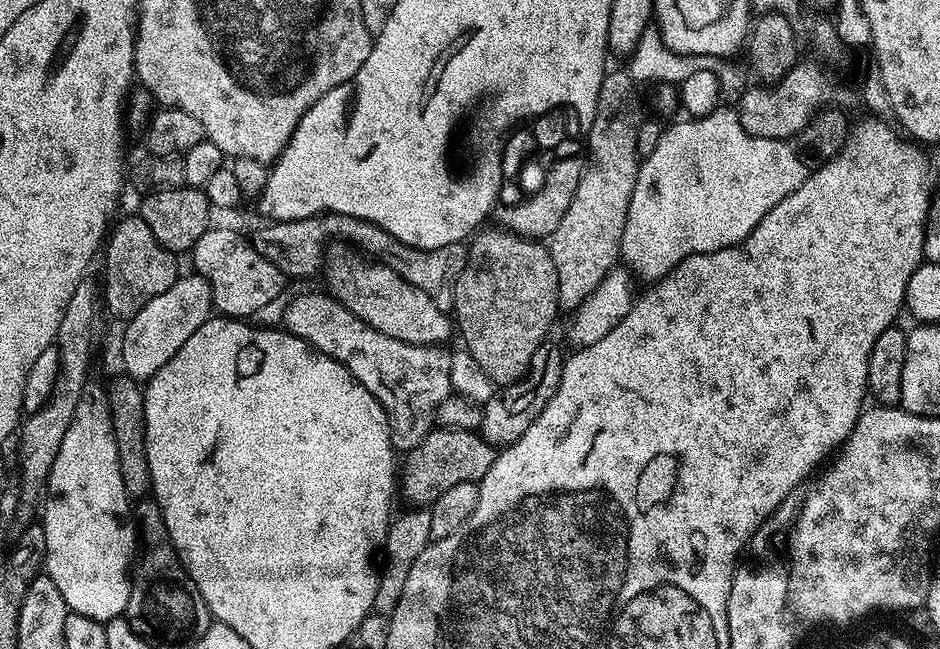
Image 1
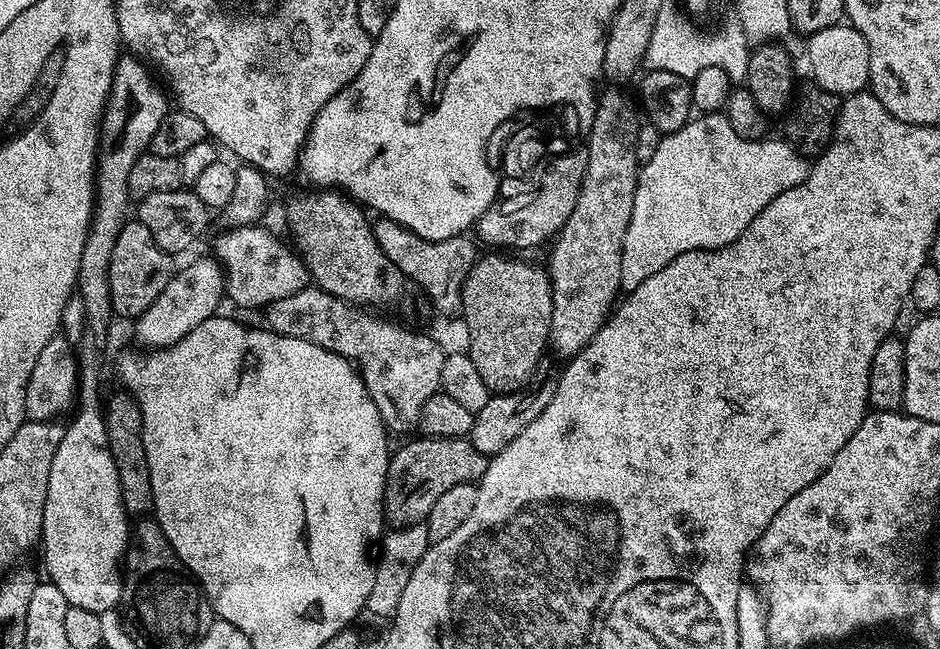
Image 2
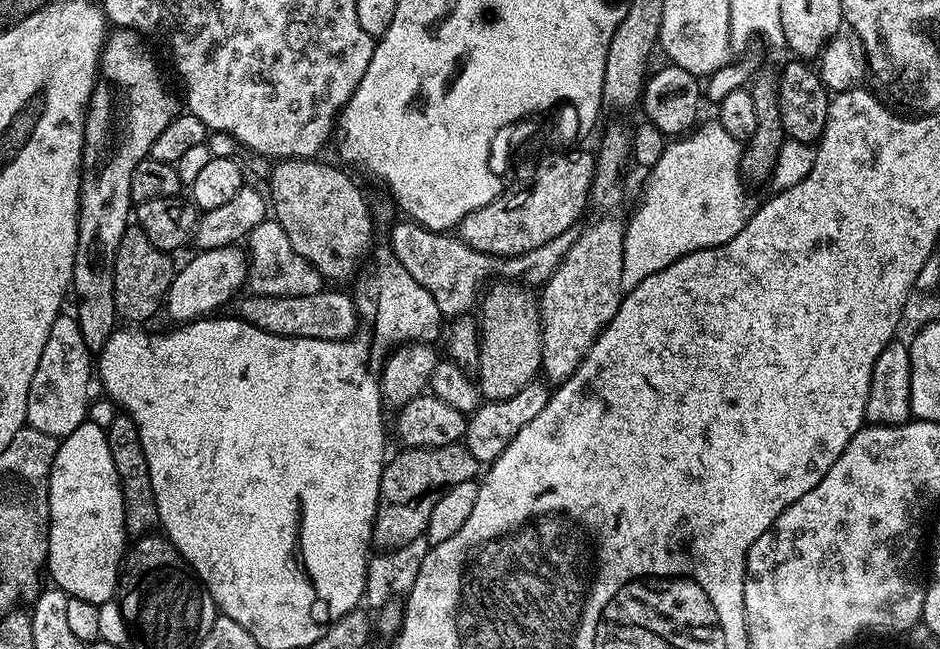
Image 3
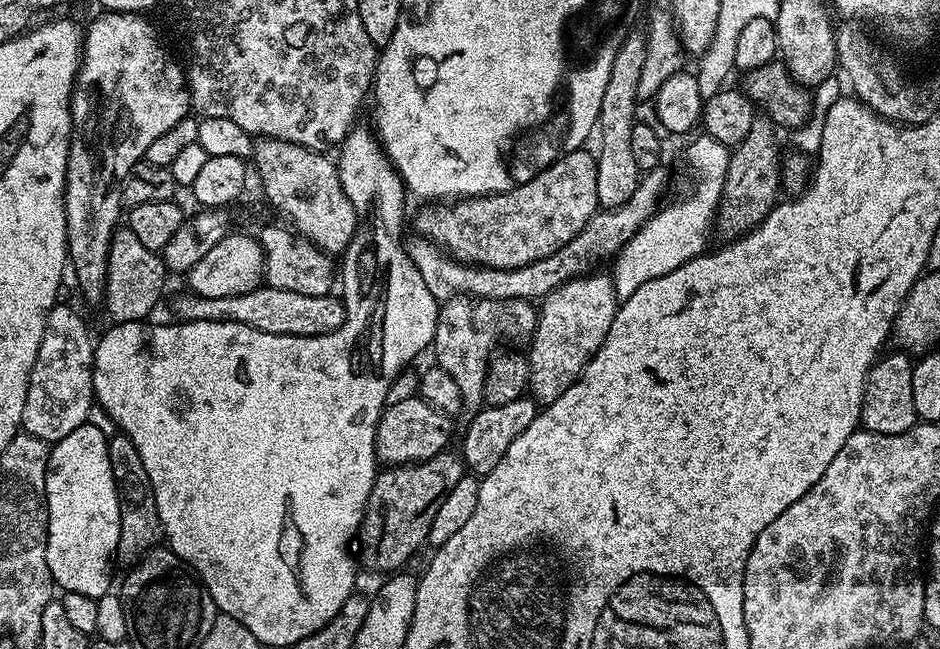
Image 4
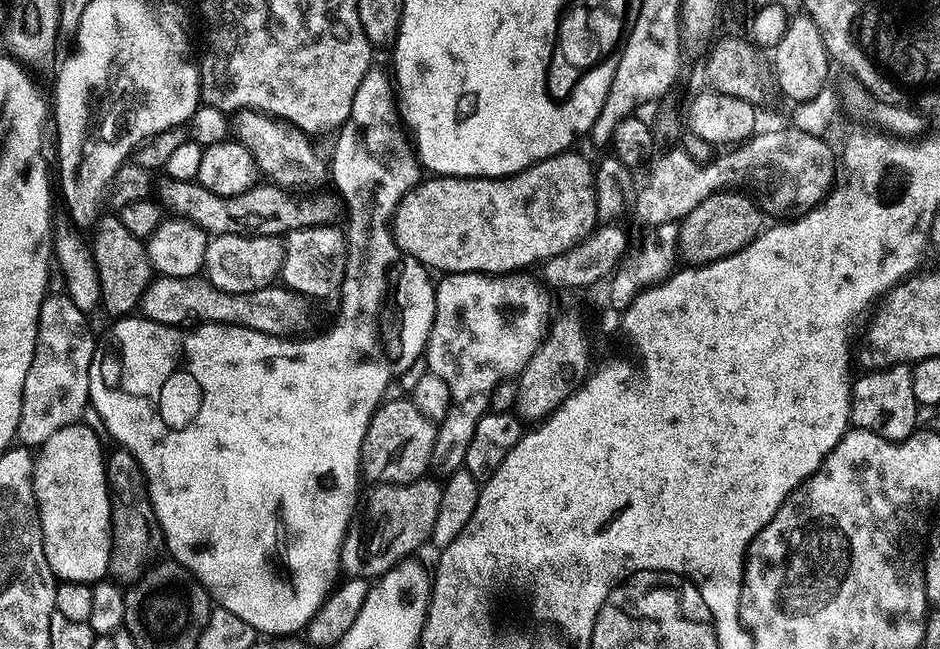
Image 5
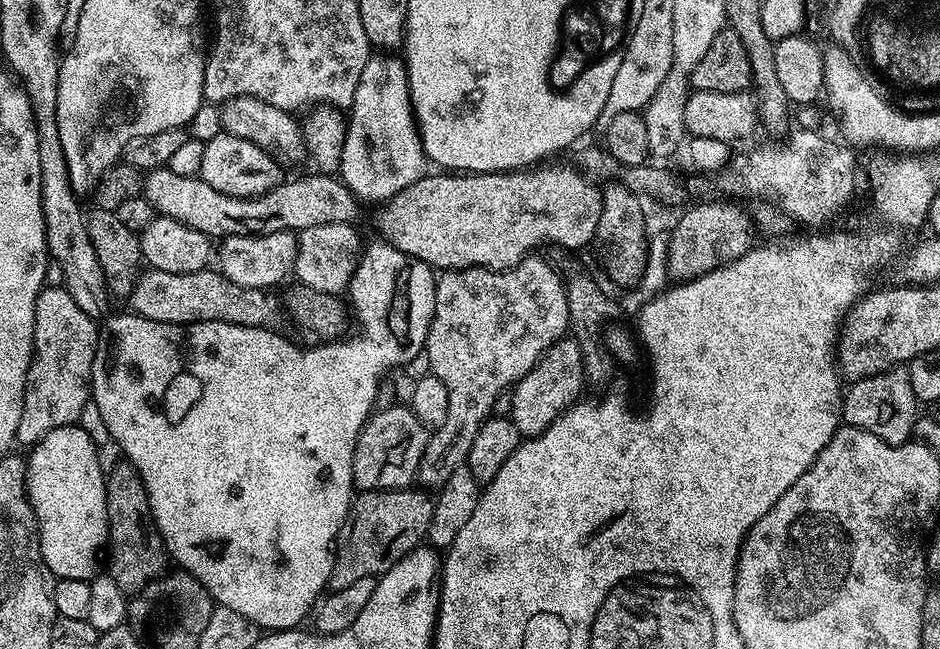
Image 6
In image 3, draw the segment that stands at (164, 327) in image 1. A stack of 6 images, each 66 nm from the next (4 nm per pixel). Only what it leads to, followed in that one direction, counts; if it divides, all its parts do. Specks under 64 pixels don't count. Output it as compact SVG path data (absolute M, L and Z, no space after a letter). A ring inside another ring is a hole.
M229 246L226 248L206 248L195 253L197 256L193 258L189 264L179 265L178 271L172 277L172 285L168 287L168 295L166 297L166 312L168 308L168 316L172 319L172 322L191 322L194 320L199 320L201 318L207 317L209 314L215 313L217 310L215 308L220 308L224 303L227 302L228 299L231 298L232 295L235 294L236 291L241 287L242 289L245 287L247 278L248 278L248 258L245 252L245 249L240 246Z

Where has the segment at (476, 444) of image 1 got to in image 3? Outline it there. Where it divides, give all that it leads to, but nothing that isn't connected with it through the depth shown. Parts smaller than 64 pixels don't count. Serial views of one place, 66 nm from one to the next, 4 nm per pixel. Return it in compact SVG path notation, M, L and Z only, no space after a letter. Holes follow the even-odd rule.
M462 442L438 446L437 448L404 448L396 457L389 459L382 470L382 482L378 490L378 506L376 522L372 530L375 547L380 550L396 549L406 546L408 542L424 536L426 526L430 522L430 513L438 503L438 498L450 490L450 486L458 486L458 482L476 480L482 465L476 461L474 454Z

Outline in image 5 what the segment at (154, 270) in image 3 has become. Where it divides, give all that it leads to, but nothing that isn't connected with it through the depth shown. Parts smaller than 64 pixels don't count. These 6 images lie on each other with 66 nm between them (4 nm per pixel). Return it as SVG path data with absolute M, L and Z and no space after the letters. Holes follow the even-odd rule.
M116 214L102 216L94 235L96 238L94 242L91 241L90 251L100 279L99 307L105 308L112 318L131 316L143 305L144 295L154 279L145 241L134 238L134 234L130 234L130 230L122 226L119 215Z

